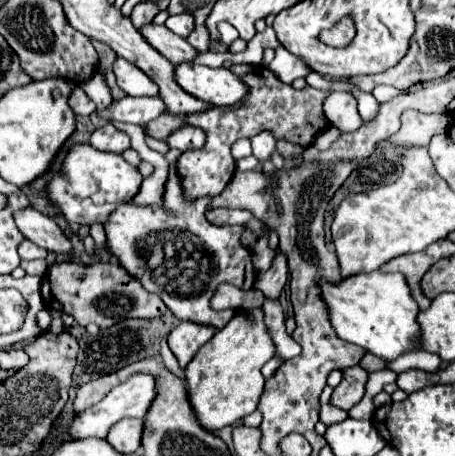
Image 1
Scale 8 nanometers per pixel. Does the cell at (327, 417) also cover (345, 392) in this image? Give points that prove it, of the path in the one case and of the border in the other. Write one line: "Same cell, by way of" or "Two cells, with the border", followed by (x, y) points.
Two cells, with the border (333, 388), (333, 395), (331, 396), (331, 402), (333, 403), (333, 406), (339, 407), (340, 409), (344, 409), (344, 411), (349, 411)

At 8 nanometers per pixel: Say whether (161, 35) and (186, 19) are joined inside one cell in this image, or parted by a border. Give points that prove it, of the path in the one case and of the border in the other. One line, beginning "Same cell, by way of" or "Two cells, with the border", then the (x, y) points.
Two cells, with the border (165, 24), (166, 27), (168, 27), (168, 29), (171, 29), (174, 33), (180, 35), (180, 37), (186, 39)

